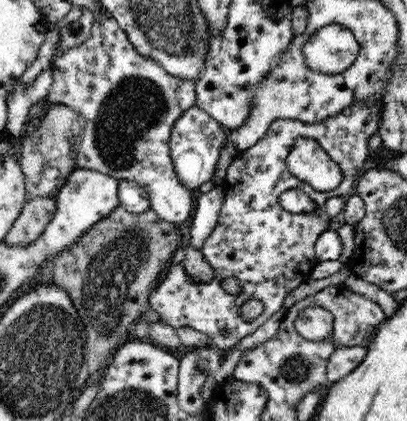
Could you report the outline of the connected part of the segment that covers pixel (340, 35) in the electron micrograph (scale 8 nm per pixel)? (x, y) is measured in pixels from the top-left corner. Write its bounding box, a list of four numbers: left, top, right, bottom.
[303,24,359,74]

